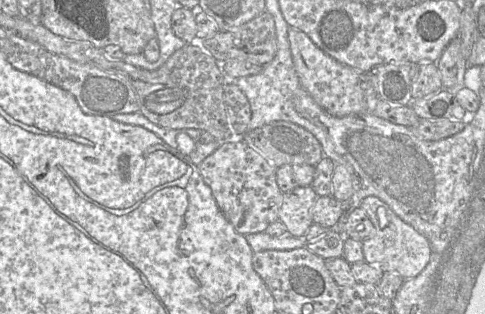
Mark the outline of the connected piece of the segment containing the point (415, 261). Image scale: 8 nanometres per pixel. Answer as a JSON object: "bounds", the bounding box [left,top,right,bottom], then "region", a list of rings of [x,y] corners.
{"bounds":[359,197,432,279],"region":[[[365,197],[359,207],[367,213],[374,226],[374,234],[362,240],[364,261],[384,272],[395,272],[403,279],[417,276],[431,257],[432,250],[428,239],[404,222],[378,197]]]}

